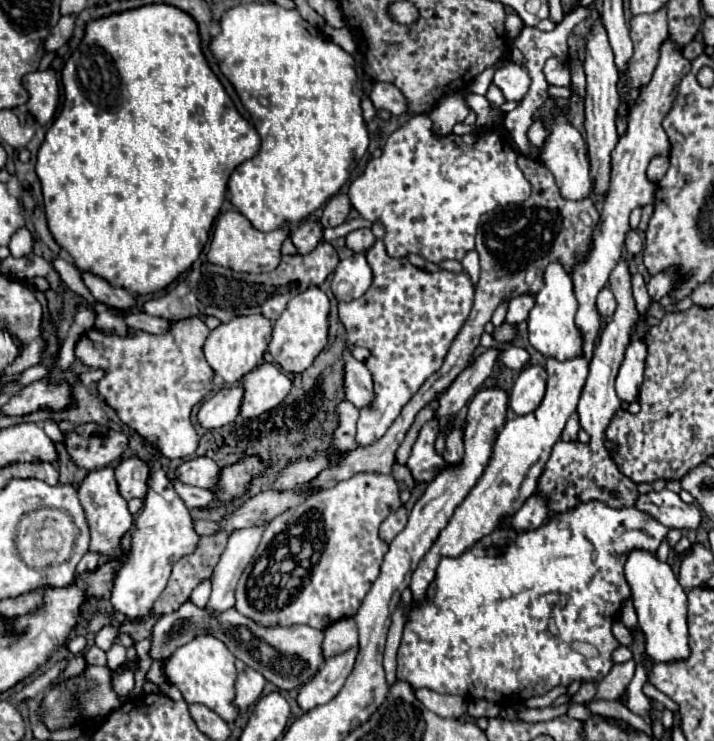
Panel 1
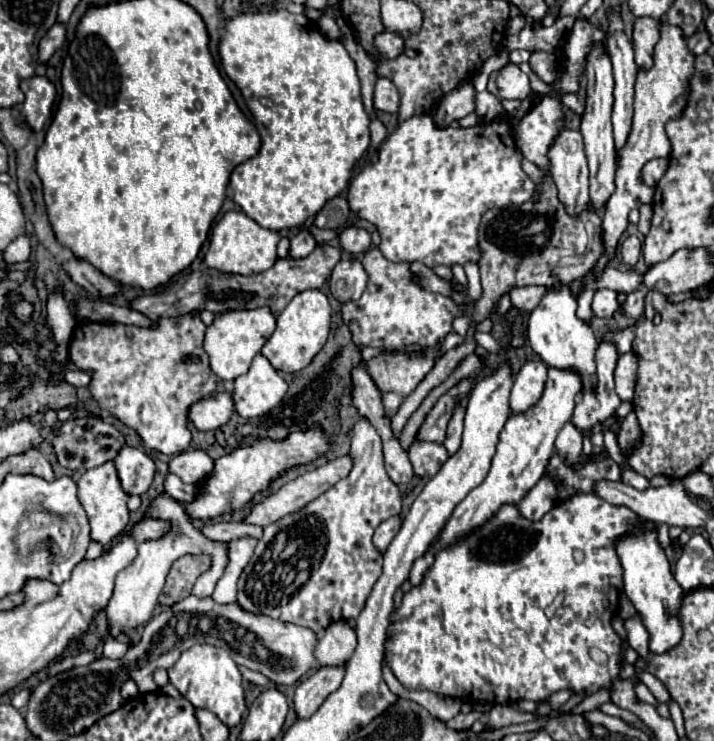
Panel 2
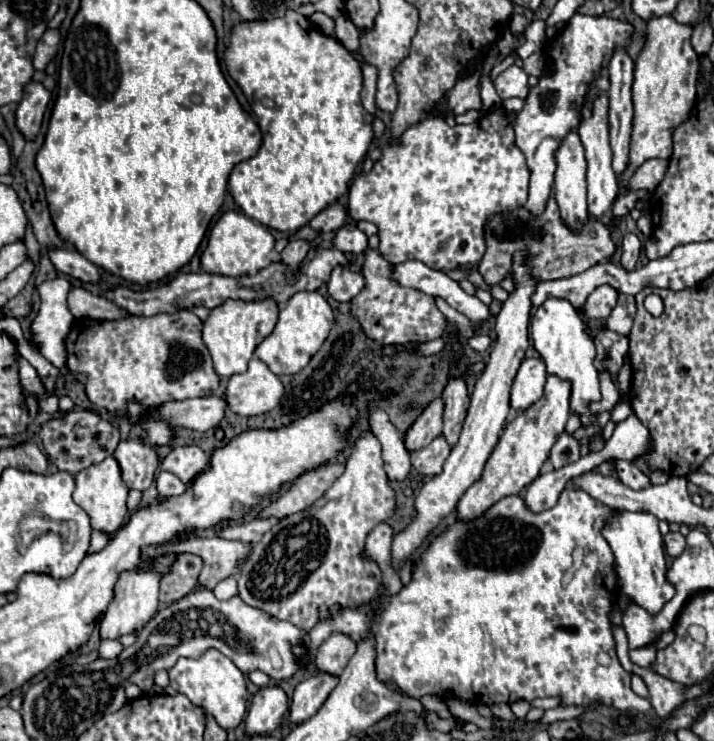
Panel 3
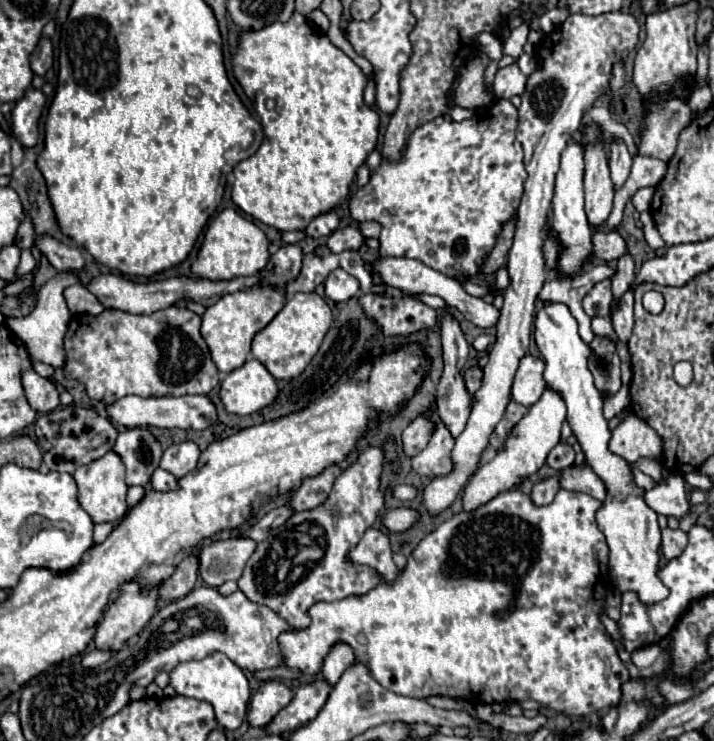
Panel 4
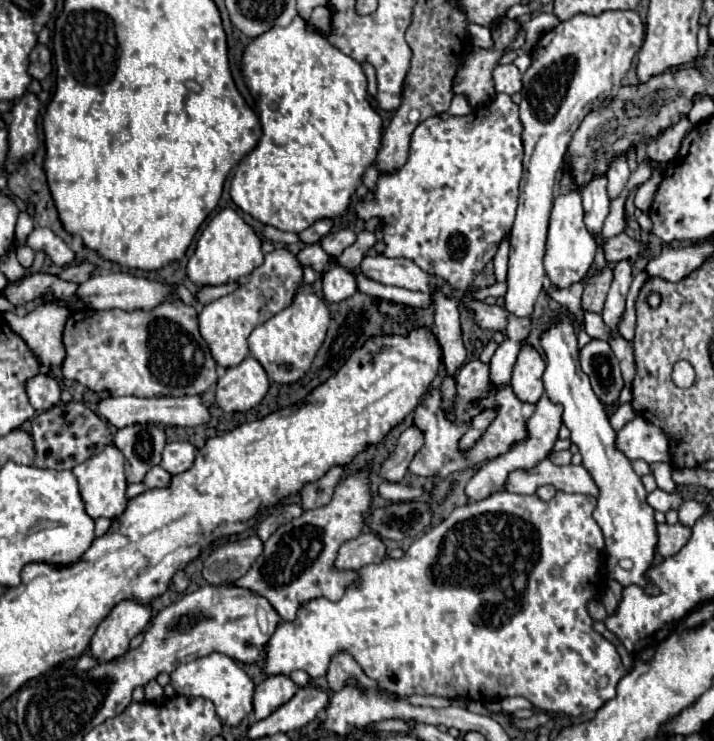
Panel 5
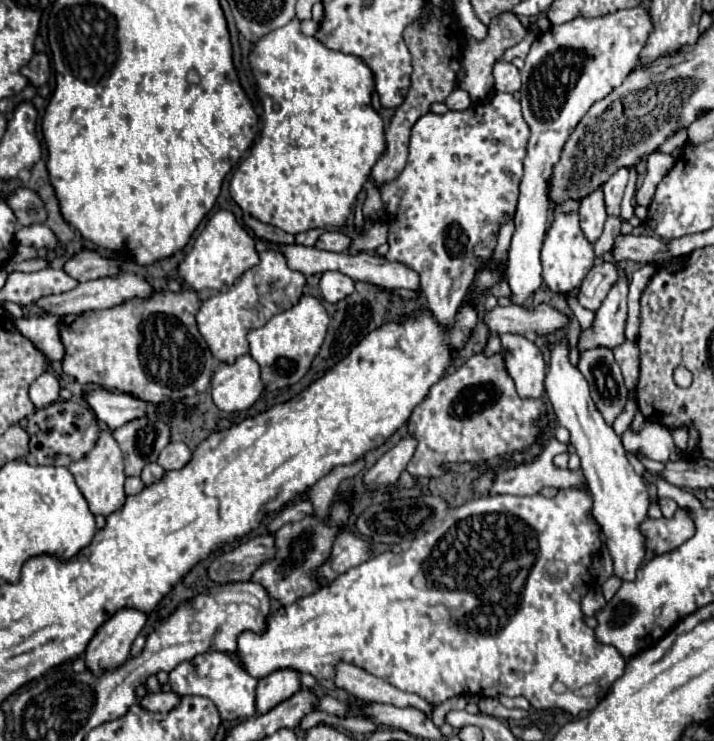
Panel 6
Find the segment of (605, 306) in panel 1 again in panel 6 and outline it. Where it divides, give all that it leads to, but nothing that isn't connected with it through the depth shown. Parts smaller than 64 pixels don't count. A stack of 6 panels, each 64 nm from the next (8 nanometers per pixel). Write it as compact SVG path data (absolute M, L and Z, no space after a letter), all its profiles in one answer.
M602 262L598 266L594 266L586 280L580 286L578 292L578 302L588 308L588 310L598 310L598 306L602 304L602 300L606 298L608 290L618 282L618 268L614 262Z

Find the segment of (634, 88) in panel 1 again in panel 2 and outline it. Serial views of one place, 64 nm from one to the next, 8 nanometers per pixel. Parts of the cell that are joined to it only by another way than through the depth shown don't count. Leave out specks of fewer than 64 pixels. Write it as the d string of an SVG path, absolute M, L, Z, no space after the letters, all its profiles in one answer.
M638 18L634 24L634 52L638 68L652 66L652 50L658 42L658 26L660 20L654 18Z

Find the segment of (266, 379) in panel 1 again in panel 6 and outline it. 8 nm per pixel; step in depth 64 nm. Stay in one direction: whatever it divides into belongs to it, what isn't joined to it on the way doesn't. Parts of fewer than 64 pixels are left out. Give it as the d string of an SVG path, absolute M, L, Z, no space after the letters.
M250 354L236 358L234 364L220 364L212 374L212 400L224 412L250 408L262 394L260 366Z

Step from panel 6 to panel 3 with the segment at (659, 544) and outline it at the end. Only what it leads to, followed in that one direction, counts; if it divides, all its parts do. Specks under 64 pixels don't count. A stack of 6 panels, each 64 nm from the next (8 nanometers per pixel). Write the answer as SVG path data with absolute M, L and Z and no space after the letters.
M668 532L664 536L664 546L666 546L666 554L676 558L678 554L682 554L682 550L686 546L686 538L680 532Z

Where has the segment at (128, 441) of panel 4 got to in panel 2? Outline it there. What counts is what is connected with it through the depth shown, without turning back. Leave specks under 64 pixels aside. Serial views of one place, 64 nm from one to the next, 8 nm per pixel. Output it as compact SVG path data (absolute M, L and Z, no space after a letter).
M122 446L114 458L118 476L126 494L144 494L156 474L156 464L152 456L134 446Z

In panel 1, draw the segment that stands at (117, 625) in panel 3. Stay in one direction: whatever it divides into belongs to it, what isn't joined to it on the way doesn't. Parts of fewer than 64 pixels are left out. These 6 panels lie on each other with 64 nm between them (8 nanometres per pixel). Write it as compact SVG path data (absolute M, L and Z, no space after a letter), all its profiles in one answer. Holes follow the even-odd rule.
M152 458L152 476L150 476L150 490L144 500L144 508L136 518L136 534L130 544L130 556L126 558L124 566L120 568L110 604L114 612L122 612L128 618L142 618L148 614L166 586L168 572L176 558L192 554L198 548L200 536L192 526L192 518L184 502L174 494L170 486L170 478L162 470L160 462ZM206 578L202 584L199 584L191 593L190 599L196 606L206 606L208 598L210 598L210 582L212 578Z

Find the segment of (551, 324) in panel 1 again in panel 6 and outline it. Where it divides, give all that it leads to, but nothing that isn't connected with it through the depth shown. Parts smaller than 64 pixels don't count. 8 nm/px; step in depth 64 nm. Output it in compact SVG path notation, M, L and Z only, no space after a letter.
M554 342L550 352L552 362L550 372L546 374L546 396L556 412L558 424L562 424L570 432L570 444L576 448L576 454L580 456L582 472L594 500L592 514L606 534L606 544L614 560L614 574L620 580L634 580L634 574L642 564L646 550L646 540L638 530L640 522L648 518L650 498L646 484L642 482L642 476L638 476L626 460L620 436L616 436L612 426L604 422L602 414L594 410L594 402L590 398L590 388L586 386L586 380L582 378L578 368L568 362L568 346L564 342Z

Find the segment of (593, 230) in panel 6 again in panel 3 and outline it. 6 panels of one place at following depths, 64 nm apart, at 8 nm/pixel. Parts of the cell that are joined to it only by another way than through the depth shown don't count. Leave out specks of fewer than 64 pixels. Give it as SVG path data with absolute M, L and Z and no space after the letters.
M604 68L600 72L600 78L594 82L594 88L598 90L598 96L592 104L592 118L588 120L582 120L582 124L578 126L578 134L580 134L580 140L582 140L582 146L586 150L586 162L588 162L588 170L586 170L586 182L588 182L588 214L590 218L598 220L606 214L612 212L612 206L614 206L614 200L618 196L618 178L610 166L612 162L612 150L610 150L610 130L608 130L608 88L610 88L610 82L608 82L608 70Z

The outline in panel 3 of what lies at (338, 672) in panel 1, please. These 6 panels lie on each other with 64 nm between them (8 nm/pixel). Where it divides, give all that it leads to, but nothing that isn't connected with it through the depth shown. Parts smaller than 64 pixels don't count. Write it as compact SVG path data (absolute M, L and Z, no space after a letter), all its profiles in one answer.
M322 672L300 682L294 690L294 700L288 712L290 724L300 724L312 718L318 712L318 708L326 702L326 698L330 696L336 684L338 684L338 678Z

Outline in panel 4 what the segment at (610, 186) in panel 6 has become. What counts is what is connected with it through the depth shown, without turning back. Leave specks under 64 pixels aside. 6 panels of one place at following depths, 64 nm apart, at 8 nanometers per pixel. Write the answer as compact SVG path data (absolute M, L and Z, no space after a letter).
M612 138L610 142L610 154L608 154L608 166L610 166L610 178L614 184L614 190L622 188L622 184L626 182L628 174L630 174L630 166L632 166L632 156L626 150L626 144L620 138Z

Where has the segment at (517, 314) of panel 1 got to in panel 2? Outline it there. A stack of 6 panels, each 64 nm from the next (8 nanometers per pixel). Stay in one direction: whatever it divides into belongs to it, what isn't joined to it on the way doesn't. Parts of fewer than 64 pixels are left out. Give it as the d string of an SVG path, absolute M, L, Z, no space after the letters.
M512 286L510 298L514 306L522 306L522 312L528 314L538 306L538 302L546 292L548 292L548 286Z

